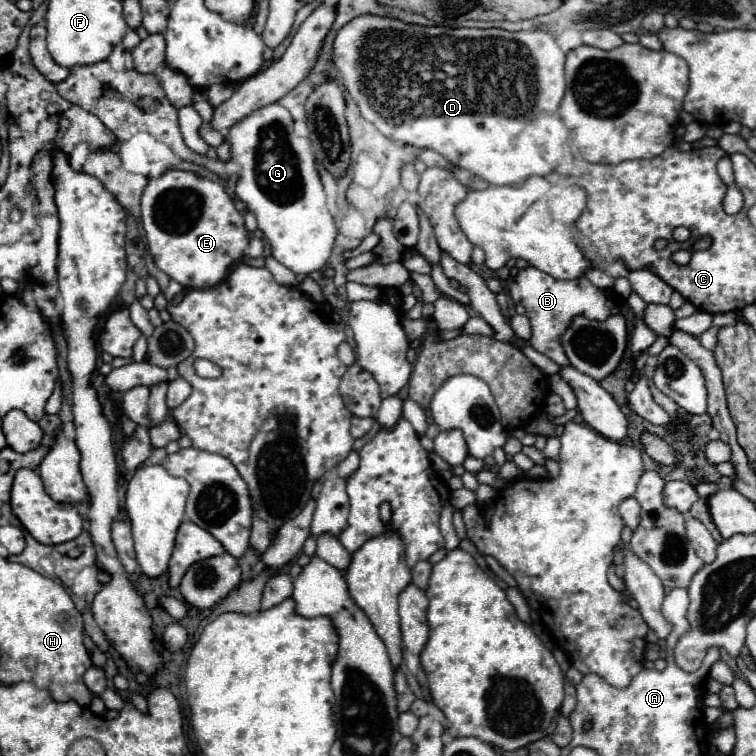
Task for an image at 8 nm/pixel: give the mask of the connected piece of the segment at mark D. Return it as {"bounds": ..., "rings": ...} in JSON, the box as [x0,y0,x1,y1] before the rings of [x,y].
{"bounds":[333,15,569,185],"rings":[[[359,15],[351,19],[345,27],[337,31],[337,39],[333,41],[333,65],[343,77],[343,85],[349,91],[349,95],[355,99],[361,117],[373,123],[383,135],[389,139],[399,139],[407,145],[421,147],[421,149],[433,149],[441,153],[449,163],[469,169],[473,175],[485,179],[491,185],[519,185],[531,175],[549,175],[559,159],[563,157],[565,143],[569,139],[567,127],[557,117],[559,103],[565,93],[565,53],[557,45],[555,37],[547,31],[535,29],[535,31],[505,31],[505,29],[451,29],[451,27],[423,27],[423,25],[411,25],[403,23],[395,17],[377,17],[377,15]]]}

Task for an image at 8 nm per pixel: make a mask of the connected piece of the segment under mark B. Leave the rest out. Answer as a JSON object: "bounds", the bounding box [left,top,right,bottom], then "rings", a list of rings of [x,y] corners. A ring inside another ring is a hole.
{"bounds":[507,267,619,365],"rings":[[[527,267],[527,269],[519,271],[515,277],[509,277],[507,285],[509,285],[509,293],[511,293],[513,301],[521,303],[527,309],[527,317],[531,321],[531,331],[533,331],[529,345],[535,351],[553,359],[557,365],[569,365],[565,351],[559,343],[559,337],[569,327],[569,323],[575,315],[585,315],[587,319],[605,321],[609,315],[619,311],[617,299],[611,297],[609,293],[605,293],[603,289],[597,289],[595,285],[591,285],[585,277],[579,277],[573,281],[559,281],[535,267]]]}

